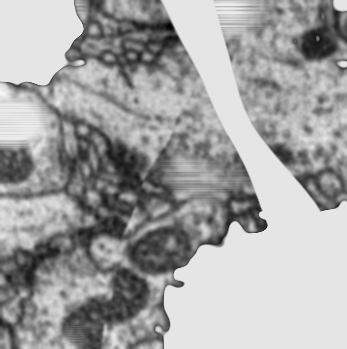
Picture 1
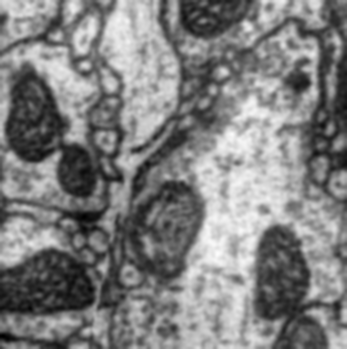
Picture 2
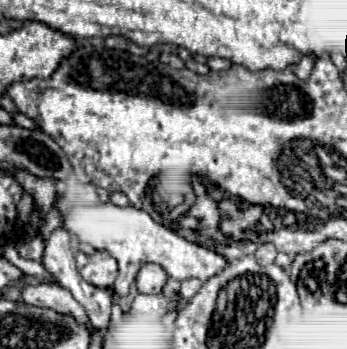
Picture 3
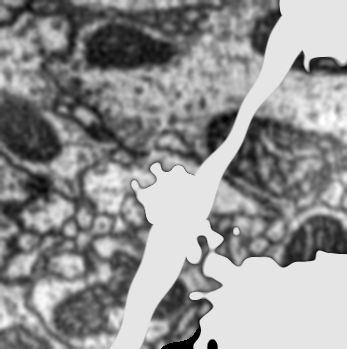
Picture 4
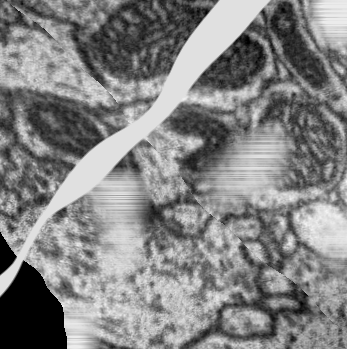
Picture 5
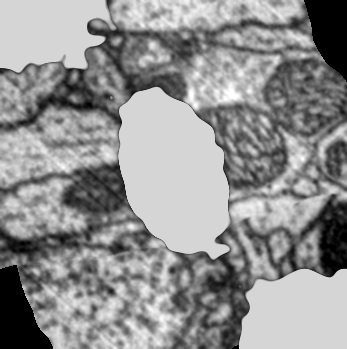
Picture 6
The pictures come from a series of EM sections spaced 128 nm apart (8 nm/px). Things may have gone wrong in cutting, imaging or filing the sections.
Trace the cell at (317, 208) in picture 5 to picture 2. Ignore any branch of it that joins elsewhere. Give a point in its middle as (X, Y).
(127, 43)

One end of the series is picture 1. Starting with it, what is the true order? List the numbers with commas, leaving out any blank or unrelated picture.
1, 2, 4, 3, 6, 5

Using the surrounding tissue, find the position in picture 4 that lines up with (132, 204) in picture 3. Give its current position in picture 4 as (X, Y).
(181, 149)

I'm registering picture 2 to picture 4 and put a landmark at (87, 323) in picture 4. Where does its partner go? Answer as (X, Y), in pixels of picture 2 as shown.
(17, 84)

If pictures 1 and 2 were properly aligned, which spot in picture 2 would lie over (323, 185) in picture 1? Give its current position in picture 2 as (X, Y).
(135, 266)

